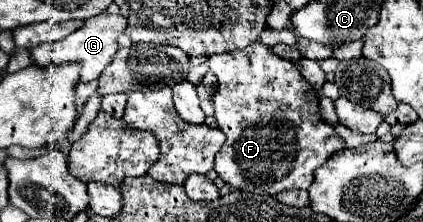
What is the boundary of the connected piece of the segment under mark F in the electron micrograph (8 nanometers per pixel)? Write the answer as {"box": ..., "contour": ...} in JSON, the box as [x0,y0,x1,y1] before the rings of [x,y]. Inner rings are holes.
{"box":[208,43,346,197],"contour":[[[252,43],[246,49],[212,55],[208,59],[208,67],[218,77],[218,87],[214,93],[214,119],[218,121],[220,131],[226,135],[226,143],[216,153],[214,169],[218,171],[218,177],[224,179],[224,183],[230,187],[270,197],[276,197],[288,189],[308,189],[314,181],[314,171],[326,163],[330,155],[346,149],[344,139],[322,121],[318,111],[318,97],[312,93],[312,85],[302,79],[298,67],[292,61],[274,55],[266,45]]]}

